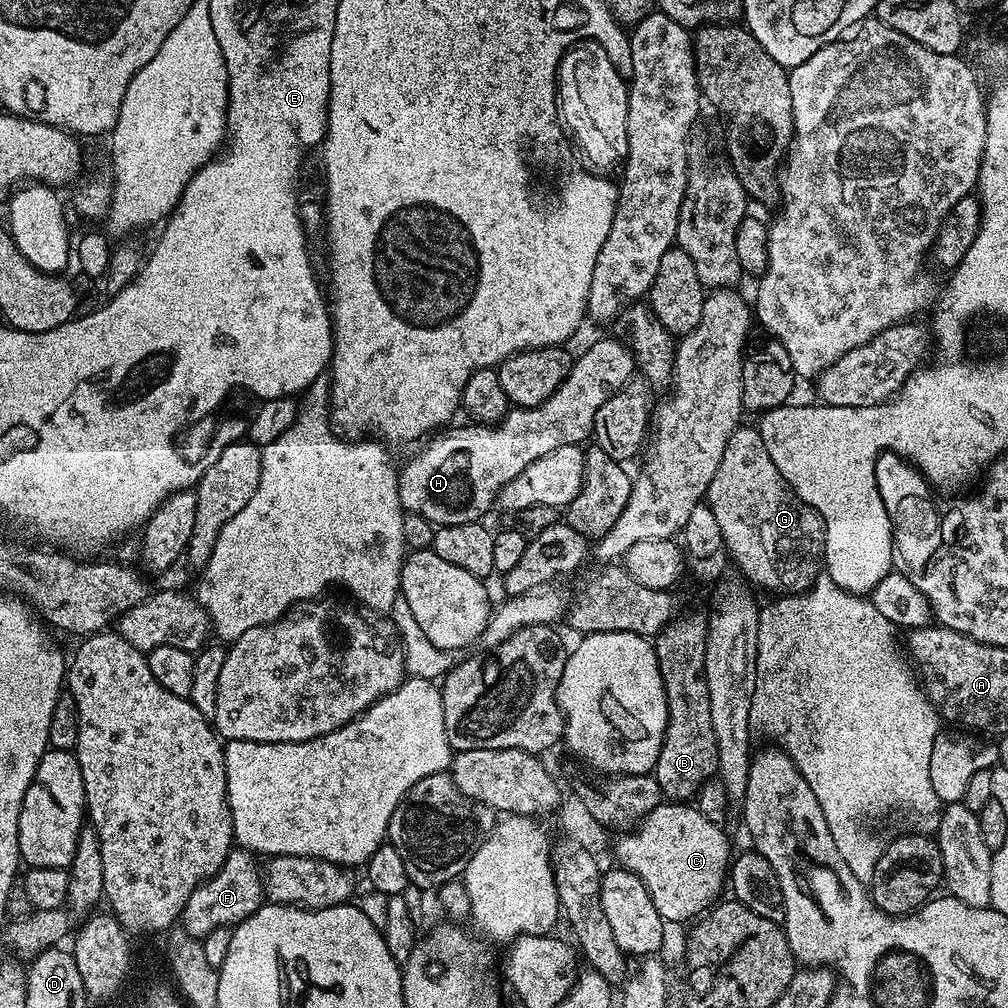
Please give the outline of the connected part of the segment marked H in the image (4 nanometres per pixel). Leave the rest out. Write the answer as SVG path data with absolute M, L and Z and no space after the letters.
M623 339L594 341L581 356L577 355L573 359L570 374L562 382L562 386L558 386L558 390L554 390L554 394L546 398L546 402L533 408L513 407L498 426L468 422L465 428L456 428L453 432L444 430L433 435L427 441L429 444L404 469L399 469L400 505L404 507L405 513L422 514L422 518L426 518L434 526L477 523L484 518L480 516L494 508L502 486L518 478L518 474L522 474L522 470L526 470L530 462L542 458L542 454L550 454L550 450L558 450L558 446L583 445L584 439L592 436L594 418L602 407L602 402L621 391L631 381L628 379L632 372L634 376L636 371L636 359Z

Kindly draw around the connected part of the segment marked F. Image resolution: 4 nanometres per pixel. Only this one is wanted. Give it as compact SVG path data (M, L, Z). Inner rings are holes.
M229 852L226 862L222 862L219 870L209 880L202 881L194 894L190 894L182 917L184 931L203 938L219 927L232 928L241 924L246 918L250 918L250 914L257 912L266 900L266 880L259 862L261 863L251 852Z

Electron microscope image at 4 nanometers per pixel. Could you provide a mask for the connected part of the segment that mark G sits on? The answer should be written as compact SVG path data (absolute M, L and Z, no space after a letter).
M744 427L734 429L730 434L730 442L726 442L722 462L718 462L718 470L708 487L707 506L714 510L726 552L732 555L733 562L740 567L739 575L749 585L768 588L773 584L776 588L785 588L782 590L788 594L806 592L822 564L824 520L816 509L798 498L796 491L782 478L778 466L770 462L770 454L766 454L766 442L762 442L759 427Z

